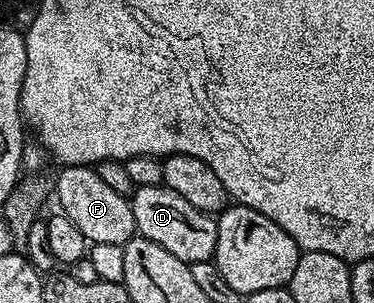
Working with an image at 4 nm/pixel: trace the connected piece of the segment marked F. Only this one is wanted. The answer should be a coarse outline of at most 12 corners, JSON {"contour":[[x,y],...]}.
{"contour":[[93,166],[58,169],[57,202],[86,243],[137,234],[130,199]]}

